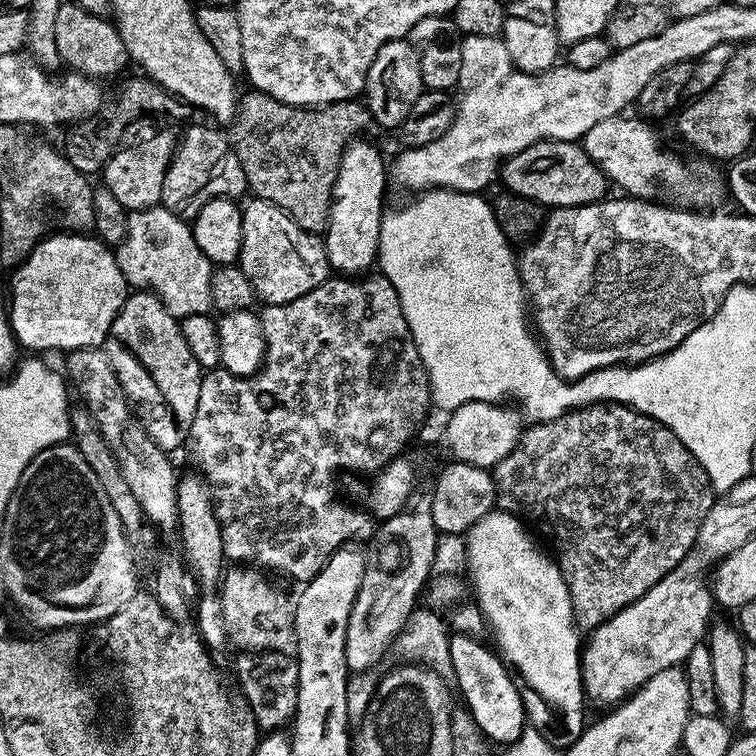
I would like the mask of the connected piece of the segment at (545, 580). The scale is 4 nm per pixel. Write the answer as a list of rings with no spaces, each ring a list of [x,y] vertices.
[[[494,511],[486,514],[478,526],[466,533],[466,572],[472,575],[472,588],[476,591],[474,604],[480,608],[485,625],[492,627],[492,636],[499,655],[514,669],[515,675],[524,679],[558,715],[564,720],[544,720],[540,712],[531,713],[535,729],[544,734],[557,749],[567,750],[578,742],[586,729],[584,722],[584,690],[582,673],[581,629],[576,622],[576,611],[570,598],[568,583],[560,572],[559,563],[536,545],[536,540],[527,532],[525,521],[511,513]]]

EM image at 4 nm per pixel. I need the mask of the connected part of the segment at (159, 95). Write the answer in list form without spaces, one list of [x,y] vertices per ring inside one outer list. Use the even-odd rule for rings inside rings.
[[[147,78],[132,81],[112,104],[107,103],[96,117],[79,125],[64,148],[65,155],[76,170],[87,176],[101,173],[123,145],[123,138],[132,123],[148,114],[166,114],[172,118],[182,117],[187,107],[164,91],[160,84]]]

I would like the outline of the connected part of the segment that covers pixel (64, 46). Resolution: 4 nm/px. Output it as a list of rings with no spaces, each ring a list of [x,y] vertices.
[[[75,2],[61,3],[55,34],[60,60],[68,63],[72,67],[69,69],[75,70],[81,76],[105,82],[111,76],[118,75],[124,67],[129,67],[130,57],[126,42],[122,42],[120,37],[119,27],[111,19],[82,10]]]

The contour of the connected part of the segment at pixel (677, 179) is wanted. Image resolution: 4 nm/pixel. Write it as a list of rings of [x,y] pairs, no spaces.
[[[621,114],[618,116],[615,116],[614,118],[606,118],[606,122],[598,122],[598,126],[594,126],[594,130],[590,130],[590,134],[586,134],[584,136],[584,139],[582,141],[582,146],[583,148],[588,152],[589,158],[591,158],[596,165],[604,171],[604,175],[608,177],[609,181],[613,185],[616,184],[620,188],[625,188],[627,195],[632,198],[652,198],[655,196],[652,196],[655,194],[656,191],[661,188],[662,191],[665,192],[666,195],[669,196],[671,203],[675,205],[677,209],[680,210],[716,210],[719,208],[716,208],[719,206],[720,203],[723,202],[724,196],[726,200],[726,180],[725,177],[722,175],[722,172],[719,172],[717,165],[712,162],[704,162],[708,164],[687,164],[686,161],[684,160],[679,160],[678,157],[675,156],[674,153],[672,152],[667,152],[666,149],[660,148],[660,140],[658,137],[656,137],[656,132],[654,129],[651,128],[650,125],[648,124],[643,124],[648,123],[645,122],[643,119],[640,120],[627,120],[629,117],[627,115]]]

